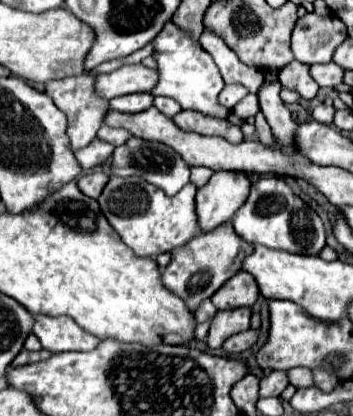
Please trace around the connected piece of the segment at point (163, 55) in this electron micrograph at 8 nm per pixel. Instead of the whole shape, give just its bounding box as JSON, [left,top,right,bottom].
[152,22,232,118]

